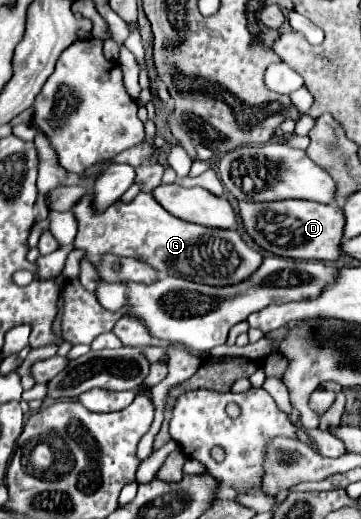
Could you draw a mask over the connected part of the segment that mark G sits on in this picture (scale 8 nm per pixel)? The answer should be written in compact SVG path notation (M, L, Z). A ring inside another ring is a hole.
M84 194L74 204L72 212L78 222L78 234L74 240L76 248L86 250L92 260L98 260L106 252L122 258L134 258L152 266L158 276L178 276L210 286L226 286L250 276L250 272L254 272L264 258L260 252L252 250L236 230L218 230L184 222L166 212L152 194L138 194L128 204L118 200L102 214L94 210L92 194ZM234 250L240 256L236 270Z

